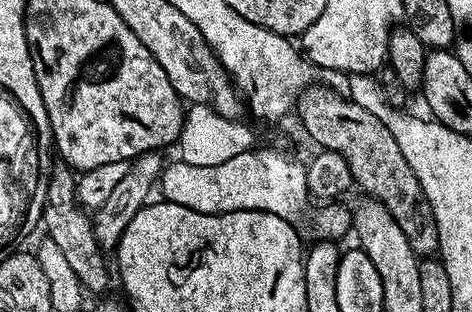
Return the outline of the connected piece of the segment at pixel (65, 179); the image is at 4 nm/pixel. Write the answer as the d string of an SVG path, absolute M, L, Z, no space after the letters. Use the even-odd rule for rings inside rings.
M63 161L53 162L52 171L48 174L48 188L44 202L44 217L42 227L45 227L47 238L62 249L70 269L78 273L78 281L85 292L104 291L108 287L108 267L104 264L105 252L96 240L94 219L85 208L81 207L76 198L77 176L71 167Z

